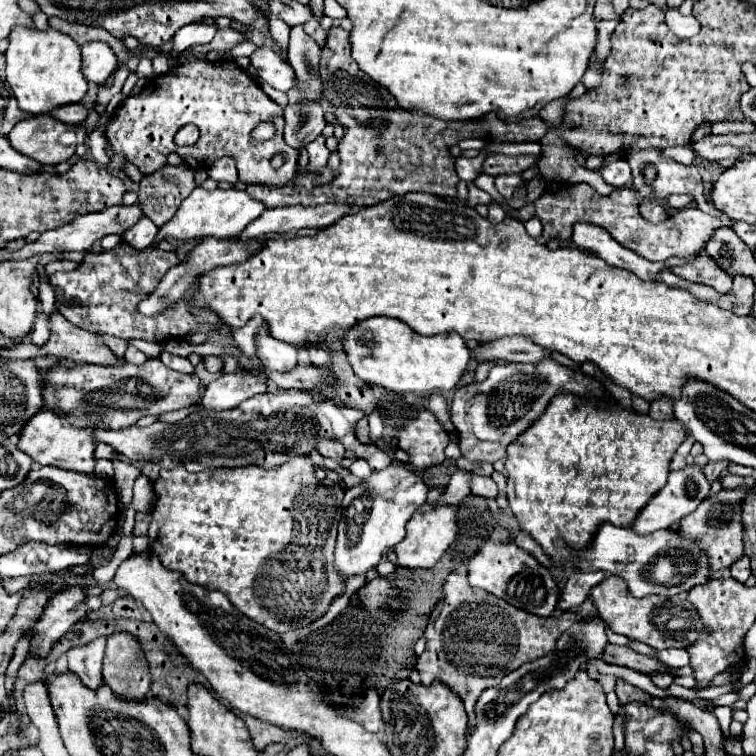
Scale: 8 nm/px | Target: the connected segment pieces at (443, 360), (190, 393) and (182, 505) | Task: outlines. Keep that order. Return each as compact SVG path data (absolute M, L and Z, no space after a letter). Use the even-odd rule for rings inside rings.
M373 317L355 323L349 331L345 331L341 349L359 379L377 383L395 393L451 393L471 361L467 345L457 333L425 337L393 317Z
M147 359L143 365L125 363L111 367L77 365L67 369L65 365L55 365L47 371L43 397L45 407L55 409L55 413L75 427L123 429L135 425L143 415L161 415L193 405L199 397L199 379L195 375L173 371L159 359ZM71 381L79 381L79 387L67 385Z
M289 457L287 463L273 467L273 469L263 469L259 465L251 467L235 467L235 469L205 469L199 473L187 473L185 467L175 467L171 471L161 471L159 479L153 483L155 489L155 505L153 505L153 521L149 525L149 541L151 549L159 555L161 563L167 569L181 571L191 583L203 585L207 589L217 589L229 597L229 601L245 613L249 619L277 631L277 633L287 633L293 629L301 629L323 617L333 603L333 599L341 597L345 593L345 583L341 575L337 575L337 569L333 567L333 551L335 551L335 541L337 541L337 521L341 515L341 499L343 499L343 489L339 483L329 483L327 479L319 481L315 477L315 467L309 457Z

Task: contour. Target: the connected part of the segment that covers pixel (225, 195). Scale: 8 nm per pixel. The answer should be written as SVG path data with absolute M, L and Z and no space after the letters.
M197 187L191 191L191 195L181 203L181 207L177 209L177 215L165 223L165 227L159 229L159 235L163 239L171 237L171 239L179 239L179 241L187 241L187 239L199 239L199 237L239 237L241 231L255 221L267 207L257 201L255 197L251 197L247 191L239 191L239 189L213 189L207 191L203 187Z

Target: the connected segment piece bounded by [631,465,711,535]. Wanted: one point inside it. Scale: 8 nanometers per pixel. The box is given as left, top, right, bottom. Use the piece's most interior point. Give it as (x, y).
(686, 488)

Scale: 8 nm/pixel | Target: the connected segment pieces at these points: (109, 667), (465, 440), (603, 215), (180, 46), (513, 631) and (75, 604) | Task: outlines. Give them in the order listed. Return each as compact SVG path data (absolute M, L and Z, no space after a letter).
M115 633L107 639L103 683L115 691L117 697L129 701L143 701L147 697L151 689L151 677L145 663L145 653L135 637L127 633Z
M551 357L541 363L507 363L495 365L483 383L473 383L455 391L451 403L451 421L459 435L459 447L469 461L495 463L507 455L509 443L521 435L549 405L549 399L557 391L569 391L571 395L605 395L603 385L575 369L563 367Z
M577 183L575 187L565 185L565 191L561 189L557 193L545 191L535 201L535 209L537 209L537 217L543 223L541 241L557 239L559 243L571 243L573 225L577 221L587 221L587 223L603 227L605 231L609 231L609 235L615 241L619 241L623 247L635 251L637 255L645 257L647 261L665 261L669 257L697 255L705 247L705 243L711 239L715 229L733 227L733 223L735 223L729 217L707 215L707 213L703 213L703 211L699 211L695 207L673 211L671 217L667 221L663 221L663 223L649 223L647 219L643 219L639 215L635 191L619 189L619 191L613 191L609 197L603 197L603 195L597 195L597 191L593 191L585 183Z
M191 23L179 29L173 37L173 51L181 55L185 49L195 47L195 45L207 45L211 43L213 35L217 33L215 25L205 25L205 23Z
M457 569L449 573L443 585L443 597L429 617L429 625L425 629L427 645L415 667L423 685L439 681L453 689L453 693L465 705L468 732L472 733L476 726L475 703L481 693L501 683L509 671L515 671L523 663L551 653L557 637L569 629L575 619L577 615L573 611L561 613L561 619L537 617L521 611L483 589L473 589L467 583L467 571Z
M73 585L53 595L53 599L49 599L43 617L33 627L33 639L29 647L31 655L47 657L53 643L59 637L63 637L71 629L71 625L81 621L91 611L85 603L87 599L85 589L87 587L83 585Z

